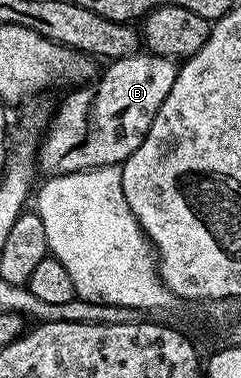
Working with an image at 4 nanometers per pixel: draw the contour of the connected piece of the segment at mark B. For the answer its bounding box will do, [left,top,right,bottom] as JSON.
[37,50,179,177]

